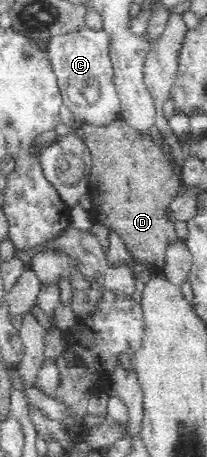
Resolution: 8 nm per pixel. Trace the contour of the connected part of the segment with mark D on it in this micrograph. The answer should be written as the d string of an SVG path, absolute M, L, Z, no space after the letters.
M121 119L113 121L109 126L80 124L77 133L90 148L94 162L89 176L88 194L92 199L90 212L95 216L96 222L105 225L121 237L131 255L147 261L150 270L163 270L166 264L166 250L178 239L175 227L177 219L170 210L170 204L182 190L180 176L178 172L173 172L175 165L169 153L157 146L149 133L136 132Z

